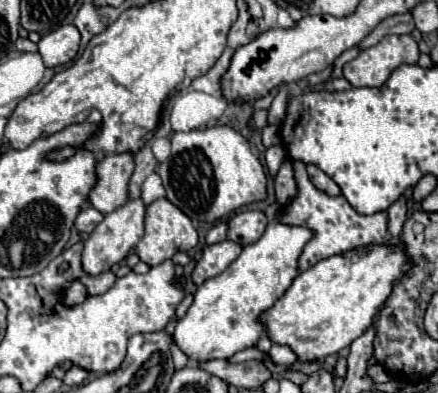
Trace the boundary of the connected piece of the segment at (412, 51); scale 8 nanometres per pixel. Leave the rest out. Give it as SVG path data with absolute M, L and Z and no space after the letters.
M386 35L380 43L376 43L370 49L364 49L356 59L352 59L350 63L346 63L342 67L342 75L344 79L348 79L352 83L352 87L380 87L388 81L390 73L400 67L400 65L416 65L420 57L418 51L418 43L414 41L412 35Z

